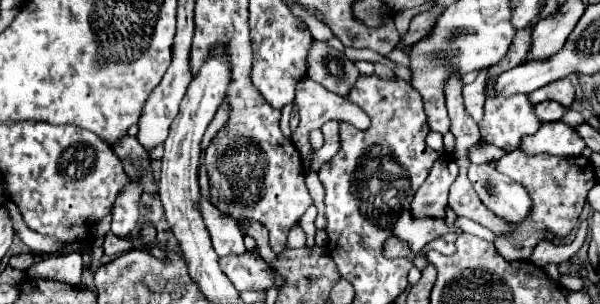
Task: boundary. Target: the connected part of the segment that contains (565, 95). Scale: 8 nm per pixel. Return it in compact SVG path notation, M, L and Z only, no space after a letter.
M556 80L556 82L550 82L546 86L542 86L540 90L534 90L528 94L528 100L532 104L538 104L538 102L544 102L544 100L554 100L562 106L570 106L574 102L574 86L570 84L570 80Z

